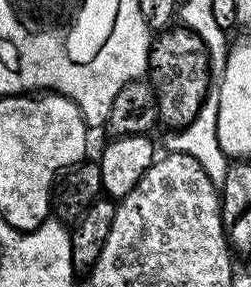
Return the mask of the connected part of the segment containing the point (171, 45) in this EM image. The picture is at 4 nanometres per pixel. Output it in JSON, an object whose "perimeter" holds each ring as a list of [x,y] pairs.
{"perimeter":[[[164,28],[164,33],[154,38],[151,53],[147,56],[149,82],[155,91],[155,102],[158,105],[158,120],[169,125],[171,129],[182,128],[199,113],[203,102],[201,97],[207,87],[207,45],[191,29]]]}

